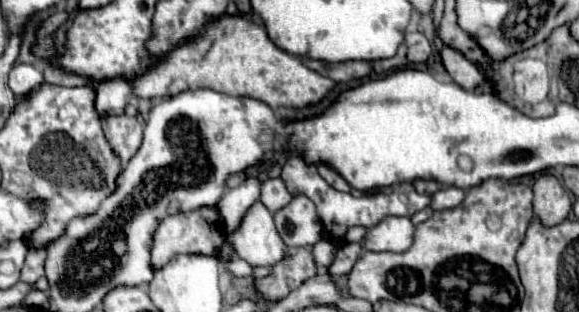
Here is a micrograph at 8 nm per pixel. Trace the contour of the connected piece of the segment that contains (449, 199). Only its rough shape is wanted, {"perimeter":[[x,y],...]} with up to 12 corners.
{"perimeter":[[455,186],[431,196],[433,210],[449,210],[463,202],[465,192]]}

